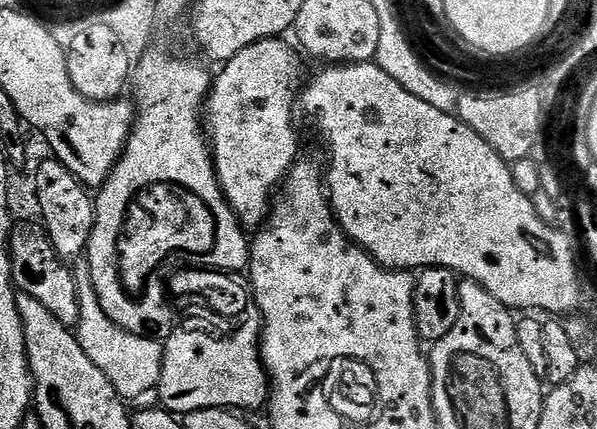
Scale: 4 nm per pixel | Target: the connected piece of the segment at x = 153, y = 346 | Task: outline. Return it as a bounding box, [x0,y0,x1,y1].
[74,267,164,402]

